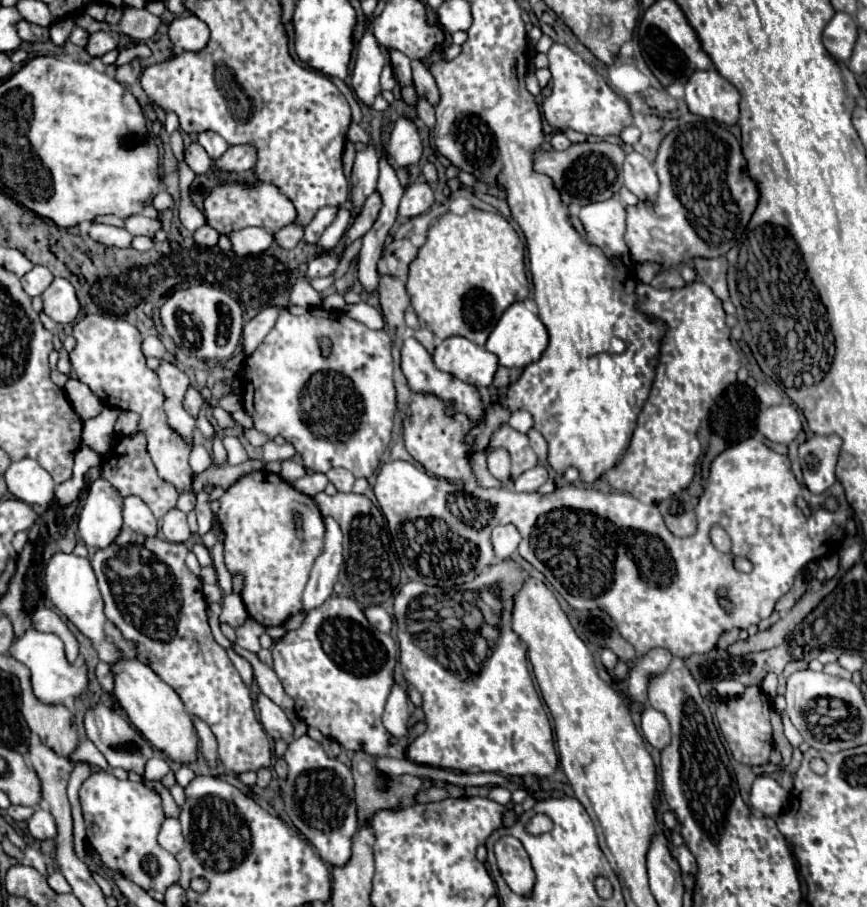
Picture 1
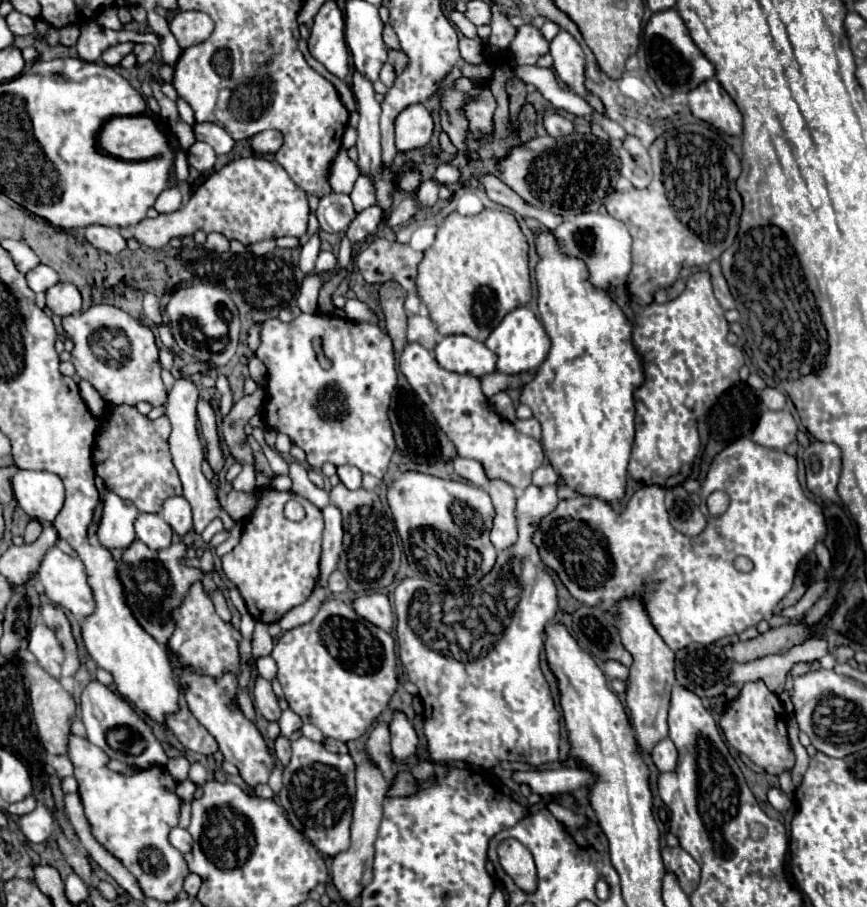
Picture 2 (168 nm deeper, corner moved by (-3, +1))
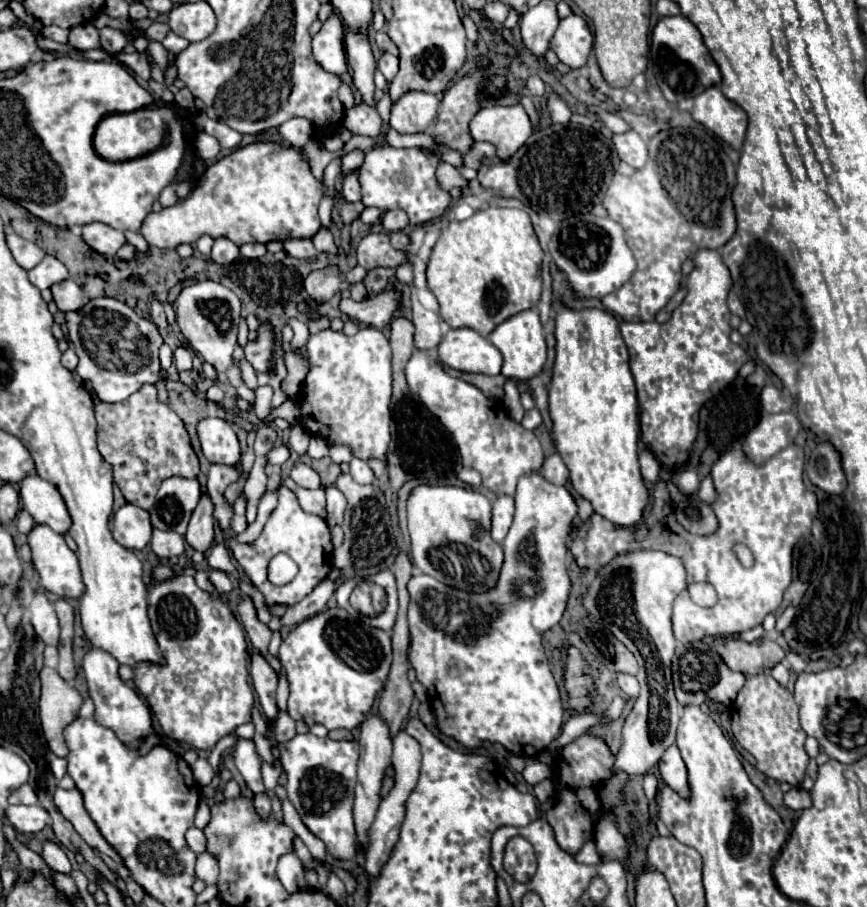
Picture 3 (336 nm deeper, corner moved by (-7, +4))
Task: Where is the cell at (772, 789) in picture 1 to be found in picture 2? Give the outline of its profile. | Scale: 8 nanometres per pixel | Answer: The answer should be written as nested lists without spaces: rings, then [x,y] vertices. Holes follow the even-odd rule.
[[[770,788],[768,790],[768,802],[772,804],[772,808],[776,808],[778,812],[786,812],[792,806],[792,800],[780,790],[780,788]]]

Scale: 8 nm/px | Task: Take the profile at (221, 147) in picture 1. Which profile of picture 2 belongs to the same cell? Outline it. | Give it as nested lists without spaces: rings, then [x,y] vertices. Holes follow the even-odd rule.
[[[210,122],[196,124],[194,134],[196,134],[196,140],[202,140],[202,142],[210,144],[216,154],[228,154],[234,146],[232,136],[218,124],[210,124]]]

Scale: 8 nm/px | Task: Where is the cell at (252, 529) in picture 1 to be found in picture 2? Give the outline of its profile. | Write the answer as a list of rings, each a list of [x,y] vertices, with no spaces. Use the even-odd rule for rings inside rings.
[[[270,486],[258,488],[256,504],[252,514],[244,522],[240,544],[234,546],[232,552],[222,556],[222,570],[226,578],[236,584],[248,612],[256,622],[278,622],[290,608],[304,604],[316,584],[324,530],[322,512],[306,498],[296,496],[296,500],[306,510],[306,518],[302,522],[290,522],[284,516],[284,506],[292,498],[292,492],[274,490]]]

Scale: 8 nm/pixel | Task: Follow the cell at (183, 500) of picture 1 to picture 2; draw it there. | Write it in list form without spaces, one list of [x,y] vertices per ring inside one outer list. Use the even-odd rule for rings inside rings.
[[[180,376],[174,386],[168,392],[168,406],[166,406],[166,416],[170,418],[172,424],[172,432],[170,432],[170,452],[172,452],[172,460],[174,466],[180,474],[182,486],[184,486],[184,498],[188,500],[188,504],[192,506],[192,514],[194,514],[194,530],[200,534],[214,518],[223,520],[224,530],[230,531],[236,522],[226,513],[226,511],[218,504],[216,494],[210,486],[210,482],[204,478],[200,464],[204,460],[204,446],[198,438],[198,418],[196,418],[196,402],[198,402],[198,388],[194,386],[194,382],[186,376]]]

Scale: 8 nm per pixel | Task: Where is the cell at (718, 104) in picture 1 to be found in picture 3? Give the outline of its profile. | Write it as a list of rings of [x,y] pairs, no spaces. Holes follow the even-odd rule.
[[[710,87],[694,97],[692,117],[706,129],[714,131],[732,149],[740,151],[748,127],[748,117],[742,107],[728,101],[718,87]]]

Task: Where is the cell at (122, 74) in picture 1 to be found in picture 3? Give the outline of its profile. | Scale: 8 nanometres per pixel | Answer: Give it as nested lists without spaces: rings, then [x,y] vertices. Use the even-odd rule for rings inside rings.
[[[154,21],[154,23],[146,29],[146,33],[150,35],[150,39],[154,39],[154,41],[162,41],[168,31],[170,31],[168,23],[158,23],[158,21]]]

